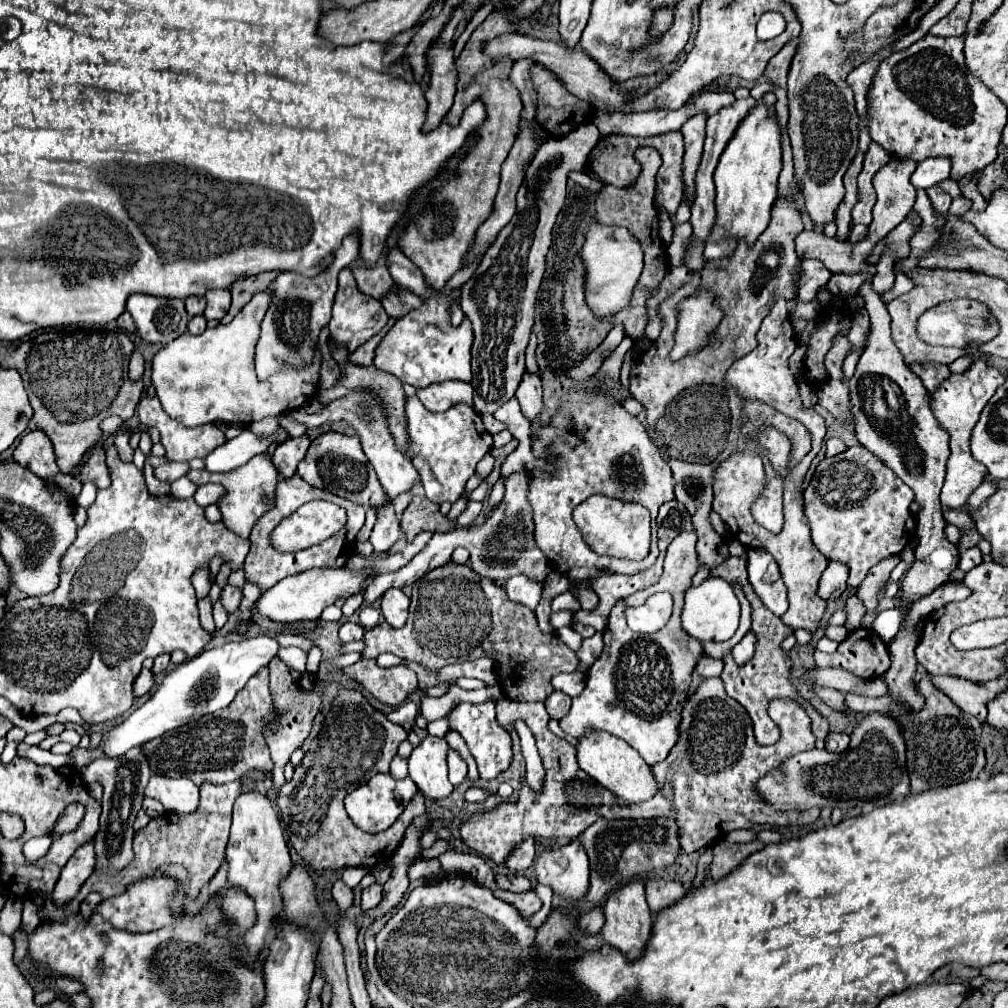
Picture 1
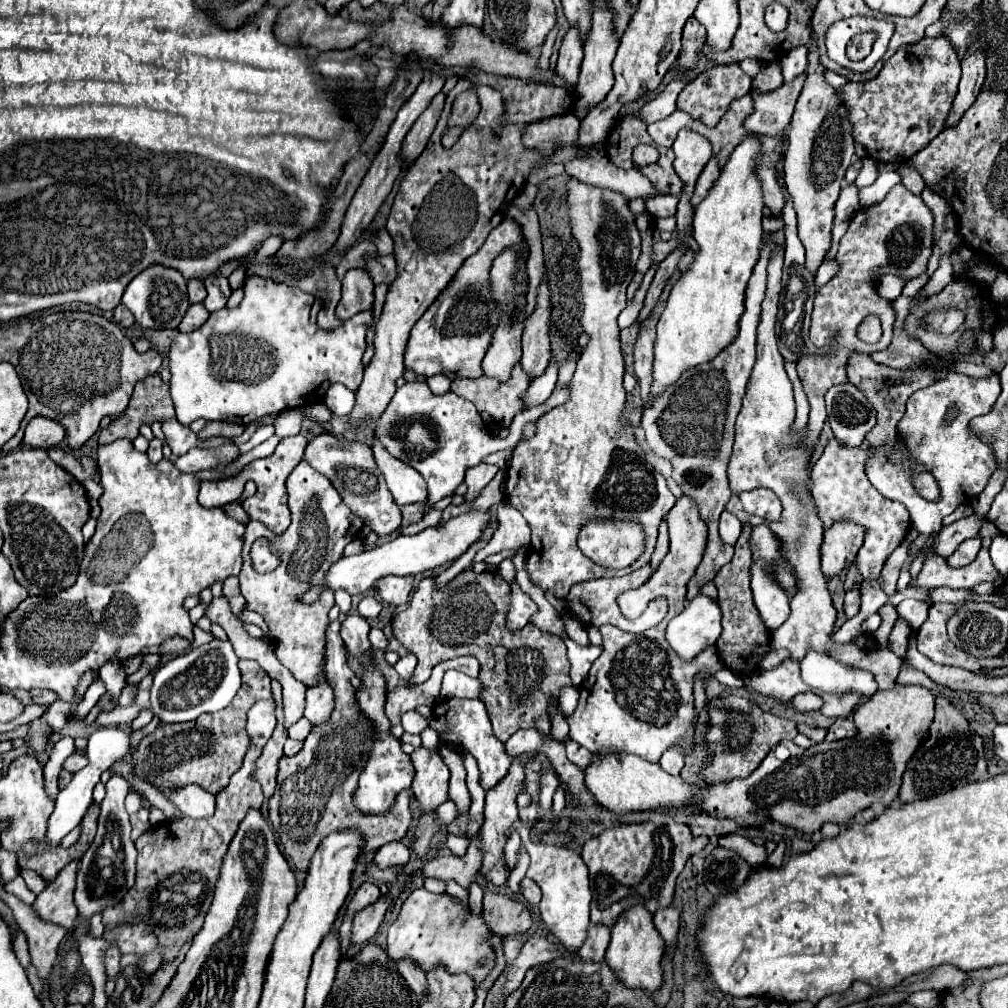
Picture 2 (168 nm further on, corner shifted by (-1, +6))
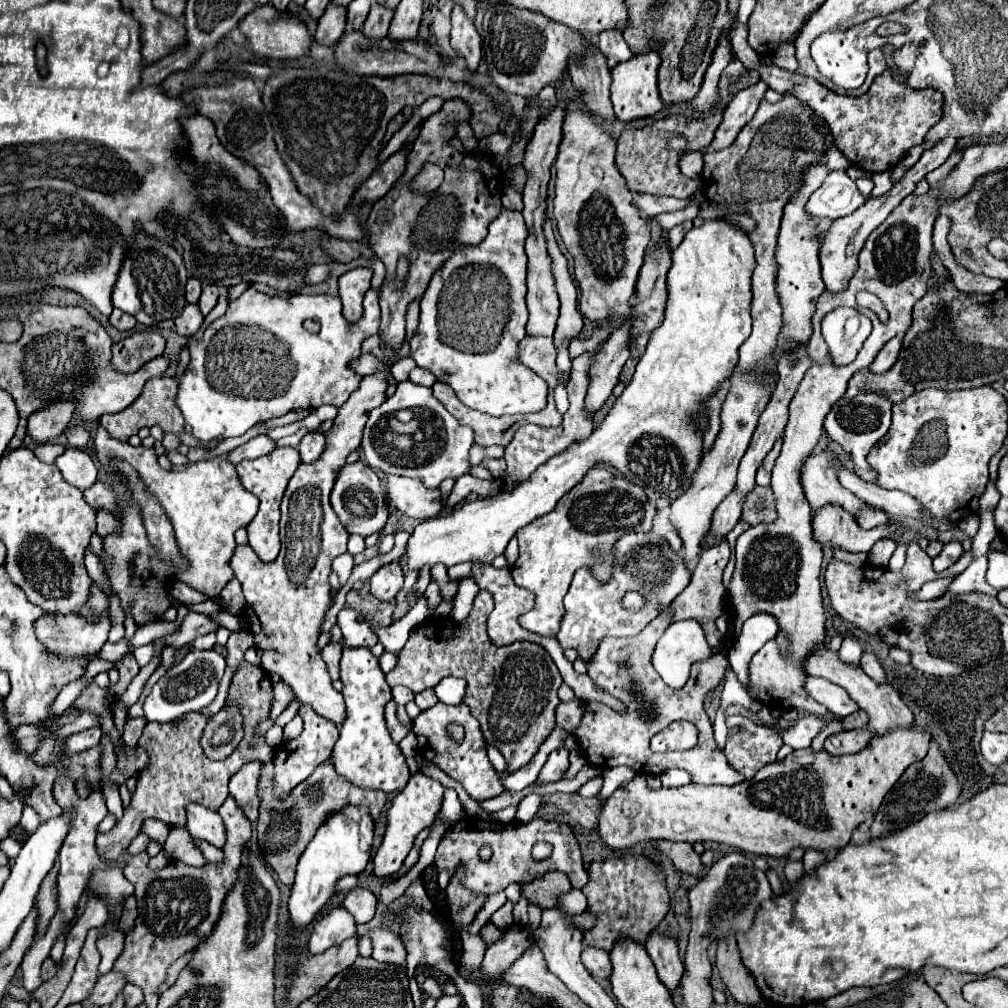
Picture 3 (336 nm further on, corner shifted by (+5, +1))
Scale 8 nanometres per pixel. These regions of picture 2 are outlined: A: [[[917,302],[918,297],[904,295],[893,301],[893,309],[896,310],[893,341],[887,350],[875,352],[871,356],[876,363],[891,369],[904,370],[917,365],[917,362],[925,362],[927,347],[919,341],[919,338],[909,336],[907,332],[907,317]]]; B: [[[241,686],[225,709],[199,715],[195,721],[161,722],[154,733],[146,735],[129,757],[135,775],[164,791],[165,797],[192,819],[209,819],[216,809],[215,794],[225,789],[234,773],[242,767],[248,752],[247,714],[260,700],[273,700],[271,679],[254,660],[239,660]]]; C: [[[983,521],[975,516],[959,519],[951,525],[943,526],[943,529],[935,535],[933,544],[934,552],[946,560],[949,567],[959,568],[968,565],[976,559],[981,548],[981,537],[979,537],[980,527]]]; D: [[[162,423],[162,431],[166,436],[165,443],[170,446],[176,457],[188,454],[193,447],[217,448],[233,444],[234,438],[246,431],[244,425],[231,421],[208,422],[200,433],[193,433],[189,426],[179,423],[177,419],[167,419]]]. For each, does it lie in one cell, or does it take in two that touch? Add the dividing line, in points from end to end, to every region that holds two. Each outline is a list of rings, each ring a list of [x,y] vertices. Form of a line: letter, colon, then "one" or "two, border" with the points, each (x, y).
A: one
B: two, border (164, 791), (197, 783), (214, 794)
C: two, border (978, 536), (966, 538), (946, 559)
D: two, border (198, 434), (197, 436), (203, 439), (217, 435), (228, 437), (232, 440)

